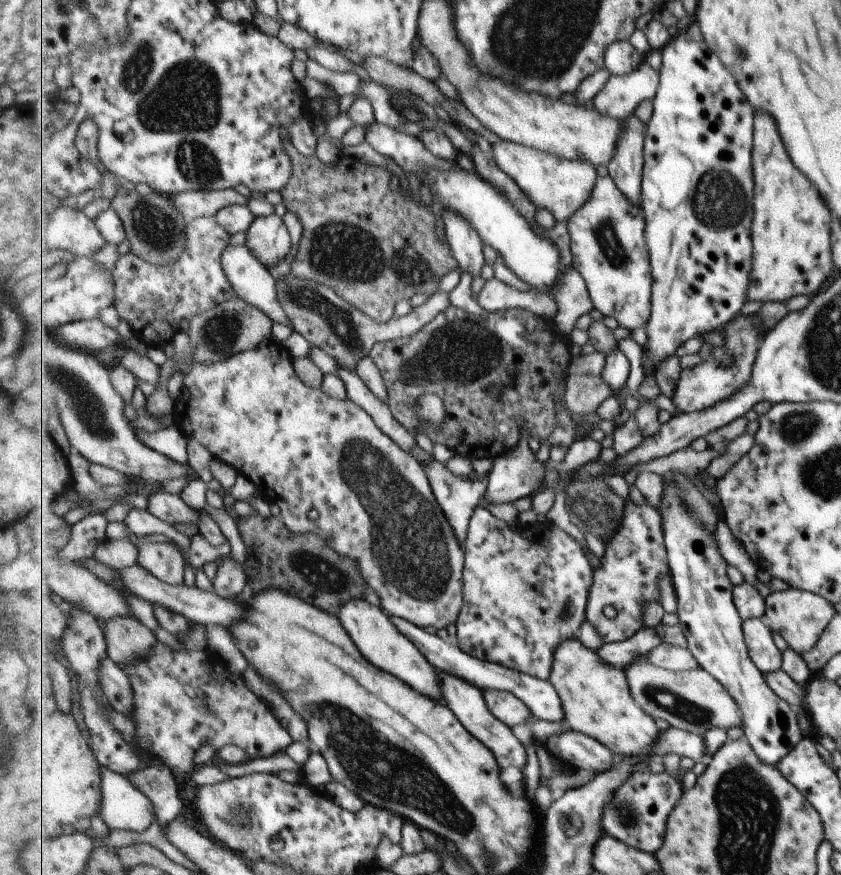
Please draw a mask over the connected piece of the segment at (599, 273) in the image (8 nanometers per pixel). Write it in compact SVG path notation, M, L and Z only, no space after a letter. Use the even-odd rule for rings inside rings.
M597 176L597 184L589 202L568 220L570 244L573 248L572 266L585 278L591 298L603 316L612 316L618 326L632 332L635 328L648 324L652 312L652 271L649 247L646 237L646 214L642 206L635 206L615 184L613 176Z

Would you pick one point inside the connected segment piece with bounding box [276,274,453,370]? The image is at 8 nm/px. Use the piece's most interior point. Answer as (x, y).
(320, 314)

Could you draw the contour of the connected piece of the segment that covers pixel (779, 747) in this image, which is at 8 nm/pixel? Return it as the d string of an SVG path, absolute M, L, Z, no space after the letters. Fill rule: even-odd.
M674 475L665 476L660 511L670 575L678 598L680 626L687 646L700 666L713 674L734 696L743 714L745 738L757 756L765 764L777 766L802 738L796 709L771 690L765 675L751 658L743 634L743 617L735 606L734 584L729 578L728 561L720 551L716 536L705 528L699 516L689 512L685 506L681 486Z

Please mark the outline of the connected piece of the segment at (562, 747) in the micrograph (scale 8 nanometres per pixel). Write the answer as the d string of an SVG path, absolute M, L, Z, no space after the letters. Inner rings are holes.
M575 730L557 736L557 750L565 762L577 768L603 772L603 770L611 770L616 765L613 761L617 755L613 750L597 742L595 738Z

